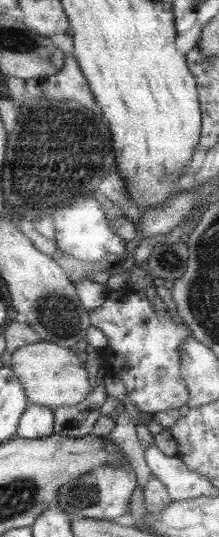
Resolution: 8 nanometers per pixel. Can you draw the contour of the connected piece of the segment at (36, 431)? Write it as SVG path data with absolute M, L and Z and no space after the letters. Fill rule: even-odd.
M30 405L19 419L16 437L38 439L54 432L54 412L49 408Z

